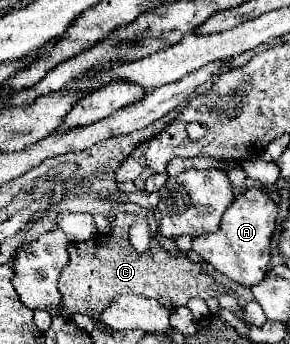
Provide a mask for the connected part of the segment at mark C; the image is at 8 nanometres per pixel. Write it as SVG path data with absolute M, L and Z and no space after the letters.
M152 213L148 216L150 223L156 227L150 227L152 232L151 249L143 255L139 255L129 245L129 227L135 221L135 215L115 215L115 229L111 235L103 237L97 235L89 241L69 243L69 263L61 269L59 275L59 291L63 295L63 313L85 313L95 315L101 309L109 307L109 301L113 301L115 295L123 293L135 293L143 297L153 297L167 309L175 309L179 305L185 305L191 297L215 297L221 293L231 293L221 283L213 281L209 273L205 273L197 263L193 263L187 255L173 255L165 251L156 239L159 223Z

